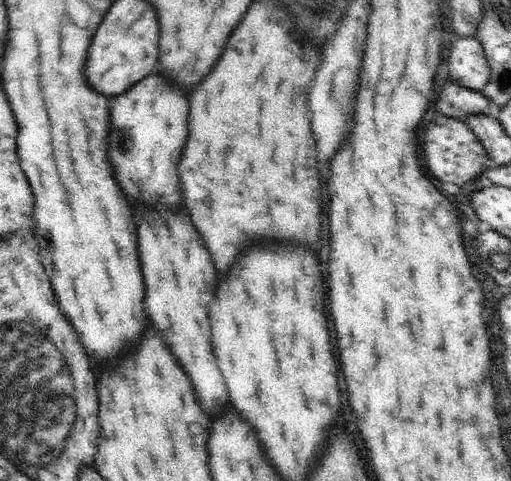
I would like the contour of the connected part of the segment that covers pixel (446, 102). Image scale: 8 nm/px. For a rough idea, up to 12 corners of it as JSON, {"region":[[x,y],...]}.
{"region":[[446,83],[436,109],[466,120],[490,115],[482,93]]}

